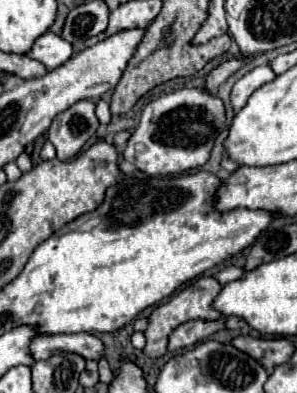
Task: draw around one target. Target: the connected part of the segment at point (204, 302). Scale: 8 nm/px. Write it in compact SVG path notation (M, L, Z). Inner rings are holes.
M199 277L191 285L187 285L179 293L175 293L167 303L161 303L159 307L155 307L151 317L149 317L149 325L145 329L147 345L145 345L143 353L147 357L153 357L153 359L163 357L167 353L169 335L173 333L173 329L177 329L185 321L191 321L191 319L219 319L221 313L213 307L213 301L221 293L221 289L223 289L223 285L215 277Z

